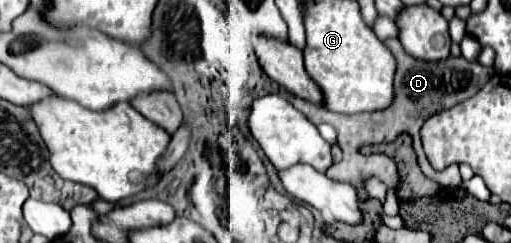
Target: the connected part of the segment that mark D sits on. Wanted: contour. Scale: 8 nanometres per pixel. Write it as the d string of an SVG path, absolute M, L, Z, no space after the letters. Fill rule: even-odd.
M386 39L384 41L386 47L392 51L392 55L398 61L398 69L396 69L396 103L388 109L388 111L374 111L372 115L340 115L340 113L332 113L324 107L312 107L312 103L304 103L302 99L296 99L292 95L288 95L284 89L282 93L294 103L294 107L298 107L314 125L320 123L330 123L332 127L336 127L338 131L338 143L342 150L342 161L337 165L333 165L327 170L327 175L336 181L348 181L356 187L360 201L368 199L368 193L364 189L366 179L370 177L378 177L384 185L386 185L386 199L384 199L384 213L386 215L398 215L398 189L400 189L400 175L398 175L398 167L390 157L366 157L360 153L362 145L380 145L380 143L390 143L392 139L396 139L396 135L400 135L402 131L408 131L414 139L414 149L418 155L418 163L422 173L438 183L446 183L448 187L456 187L454 183L460 183L460 173L458 173L458 165L450 165L446 171L436 171L424 149L422 149L422 141L420 141L420 129L422 123L440 113L446 111L466 99L470 99L472 95L478 93L478 89L482 89L488 81L490 81L490 67L484 67L480 63L472 63L466 61L464 57L448 57L444 63L420 63L416 59L412 59L410 55L406 55L406 51L402 49L398 39Z

